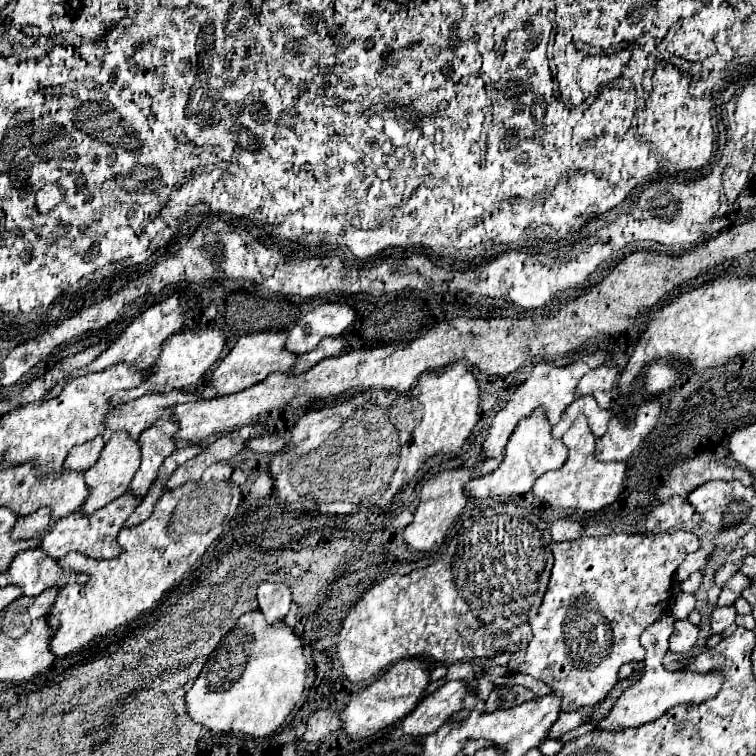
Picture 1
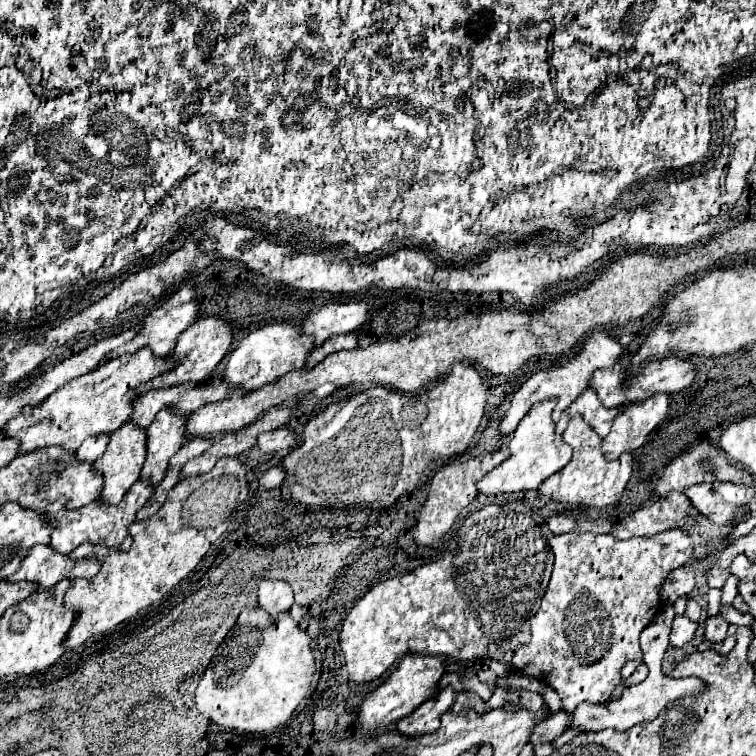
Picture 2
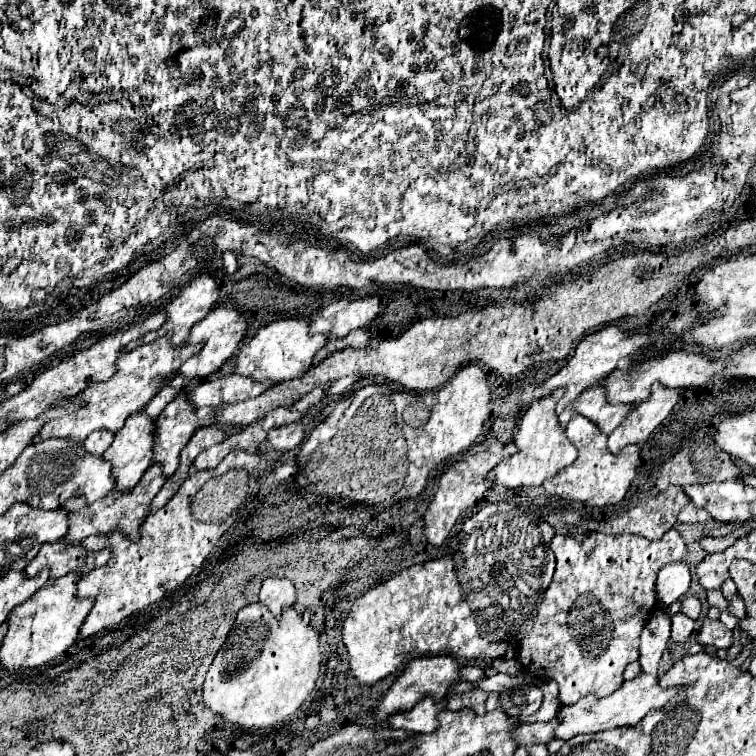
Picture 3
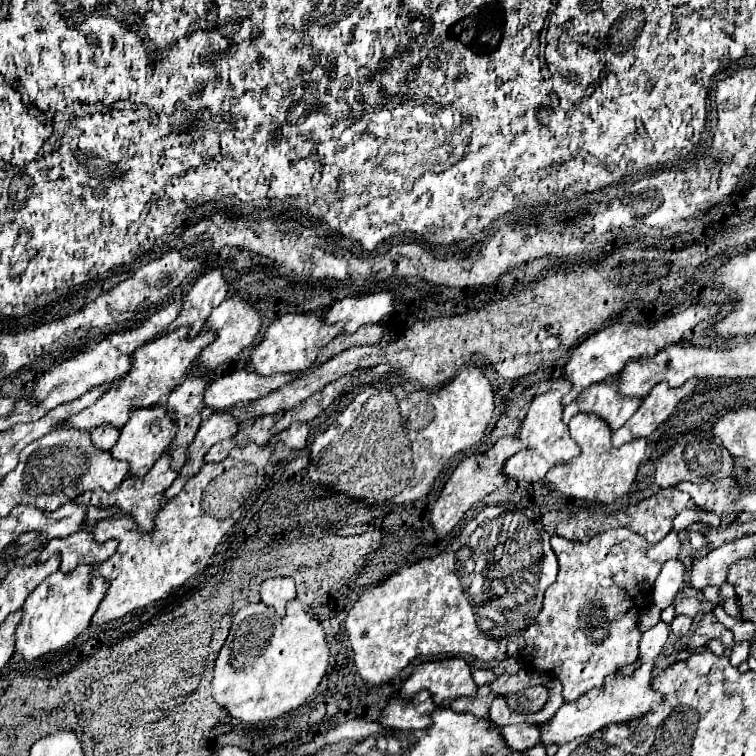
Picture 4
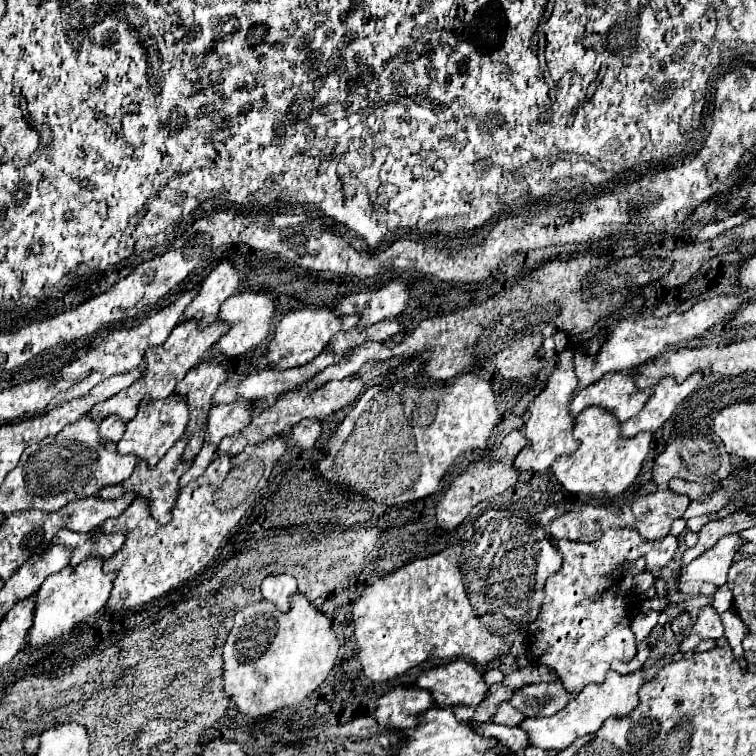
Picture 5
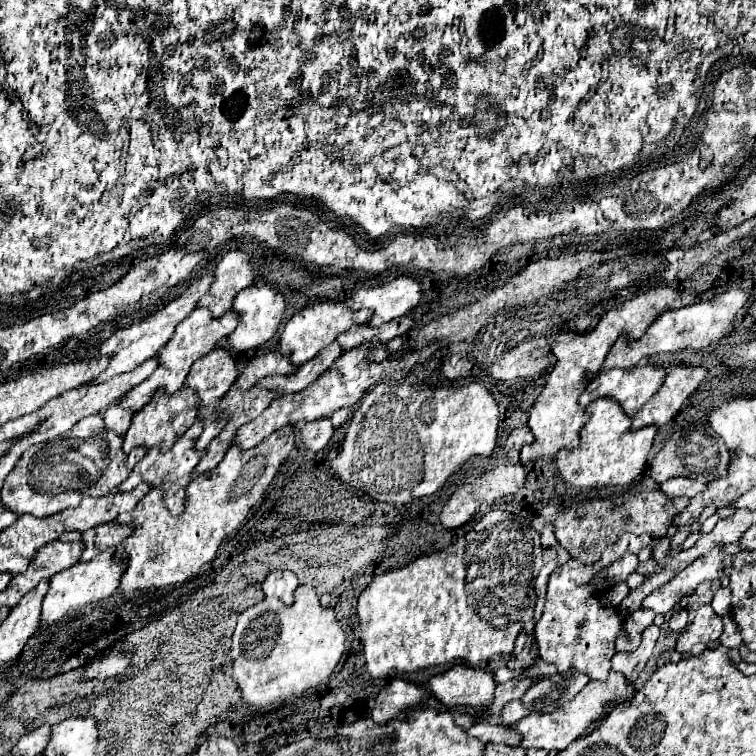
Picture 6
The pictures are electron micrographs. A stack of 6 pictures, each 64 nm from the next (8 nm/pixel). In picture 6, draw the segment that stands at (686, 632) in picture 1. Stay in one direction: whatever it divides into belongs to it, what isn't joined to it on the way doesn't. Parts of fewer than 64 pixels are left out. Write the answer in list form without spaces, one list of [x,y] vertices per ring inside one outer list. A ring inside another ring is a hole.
[[[684,608],[674,610],[672,616],[670,616],[670,620],[668,620],[668,624],[670,624],[670,628],[672,628],[674,632],[682,632],[682,630],[688,626],[688,612],[686,612]]]

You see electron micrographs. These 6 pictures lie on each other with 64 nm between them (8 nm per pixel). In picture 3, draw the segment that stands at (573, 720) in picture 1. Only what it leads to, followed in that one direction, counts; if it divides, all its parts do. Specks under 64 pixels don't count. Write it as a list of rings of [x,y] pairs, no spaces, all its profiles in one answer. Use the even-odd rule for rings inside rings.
[[[556,718],[550,722],[538,722],[538,724],[520,724],[512,738],[518,746],[532,746],[540,742],[552,740],[552,732],[556,730]]]

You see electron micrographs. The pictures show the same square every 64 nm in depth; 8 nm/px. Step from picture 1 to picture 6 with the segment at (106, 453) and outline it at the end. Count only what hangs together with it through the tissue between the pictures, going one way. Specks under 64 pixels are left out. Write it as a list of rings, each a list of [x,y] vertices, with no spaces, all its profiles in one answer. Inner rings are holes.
[[[186,386],[174,394],[166,394],[164,390],[158,390],[154,394],[154,398],[134,414],[134,420],[124,436],[124,452],[132,450],[136,446],[168,448],[168,444],[172,444],[172,440],[176,440],[176,436],[182,436],[196,422],[196,418],[198,418],[196,414],[198,414],[198,396],[192,388]]]

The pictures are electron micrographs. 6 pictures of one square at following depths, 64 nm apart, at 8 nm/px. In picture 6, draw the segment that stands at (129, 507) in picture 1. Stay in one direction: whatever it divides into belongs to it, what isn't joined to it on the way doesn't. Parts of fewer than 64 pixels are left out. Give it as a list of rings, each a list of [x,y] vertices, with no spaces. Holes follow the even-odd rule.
[[[196,420],[192,424],[192,428],[188,428],[188,432],[184,432],[180,438],[176,438],[174,446],[166,452],[158,452],[156,448],[154,450],[148,450],[148,454],[134,466],[132,474],[128,476],[128,480],[120,486],[120,490],[132,490],[136,484],[140,484],[142,480],[150,480],[154,486],[164,486],[164,504],[168,506],[168,510],[172,512],[172,516],[178,516],[184,512],[184,504],[188,500],[188,494],[186,494],[186,486],[190,484],[192,480],[192,472],[194,468],[198,466],[200,458],[206,454],[206,450],[196,450],[196,440],[198,436],[202,434],[202,428],[204,428],[204,420]]]

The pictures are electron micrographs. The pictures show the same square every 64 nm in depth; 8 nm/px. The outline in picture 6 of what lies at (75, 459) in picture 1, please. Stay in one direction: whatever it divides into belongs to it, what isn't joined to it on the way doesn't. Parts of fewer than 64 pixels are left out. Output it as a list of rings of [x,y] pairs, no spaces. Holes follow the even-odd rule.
[[[110,404],[108,410],[104,412],[104,422],[106,422],[108,430],[114,430],[116,434],[126,434],[126,430],[132,422],[132,416],[134,416],[132,410],[126,410],[118,404]]]

